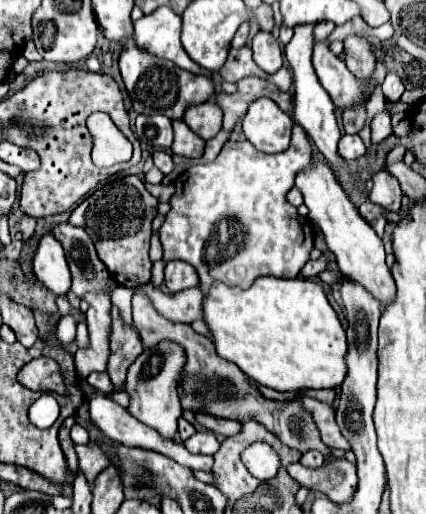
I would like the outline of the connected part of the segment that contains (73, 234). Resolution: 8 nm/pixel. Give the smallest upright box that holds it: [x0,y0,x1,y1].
[53,223,111,297]

